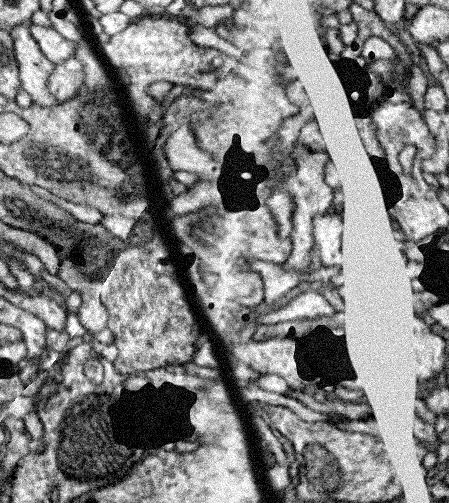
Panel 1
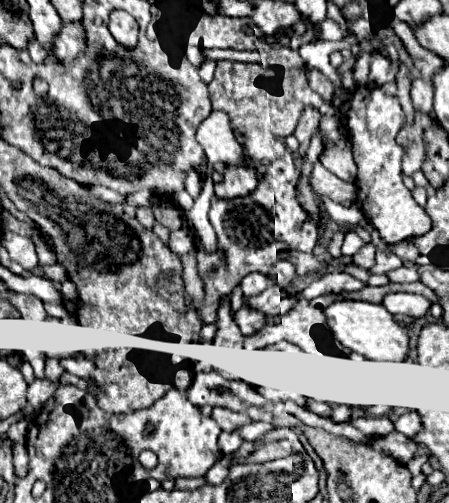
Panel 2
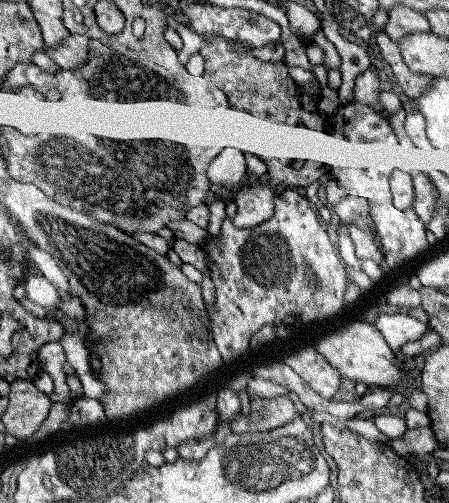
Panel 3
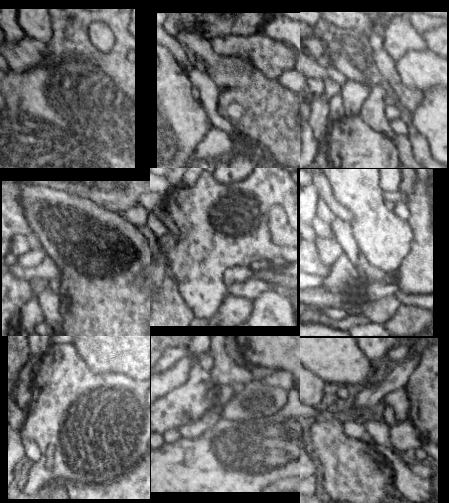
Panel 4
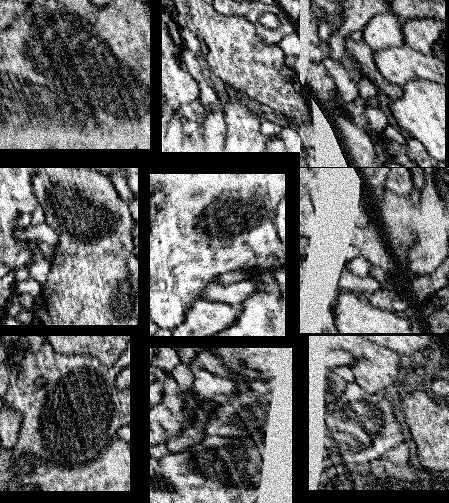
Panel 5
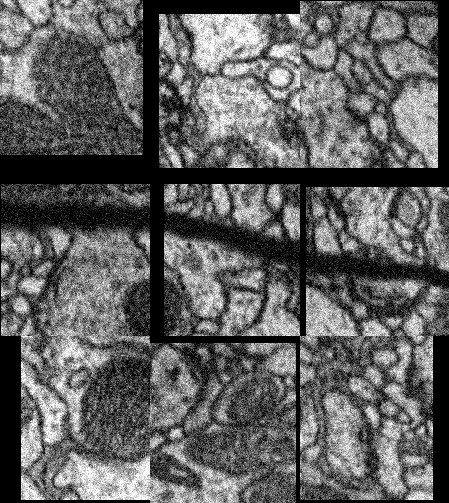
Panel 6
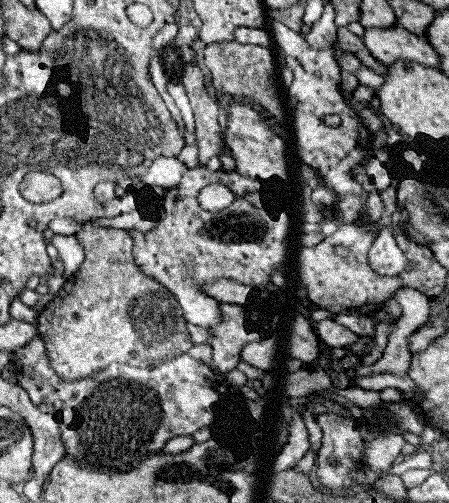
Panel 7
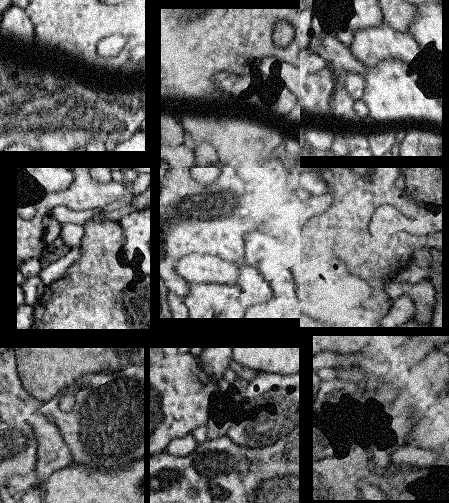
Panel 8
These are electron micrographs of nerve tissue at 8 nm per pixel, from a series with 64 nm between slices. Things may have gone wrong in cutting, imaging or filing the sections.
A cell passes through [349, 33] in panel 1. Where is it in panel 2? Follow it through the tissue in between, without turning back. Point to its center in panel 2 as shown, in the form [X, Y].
[331, 29]

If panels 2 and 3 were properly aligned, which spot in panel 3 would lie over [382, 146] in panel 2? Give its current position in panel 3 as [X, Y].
[374, 185]

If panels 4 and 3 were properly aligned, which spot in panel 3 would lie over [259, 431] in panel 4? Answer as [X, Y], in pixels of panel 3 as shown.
[262, 447]

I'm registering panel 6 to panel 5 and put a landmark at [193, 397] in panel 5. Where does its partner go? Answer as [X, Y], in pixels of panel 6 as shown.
[208, 378]

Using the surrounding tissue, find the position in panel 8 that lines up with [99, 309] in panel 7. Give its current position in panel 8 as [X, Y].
[96, 297]

